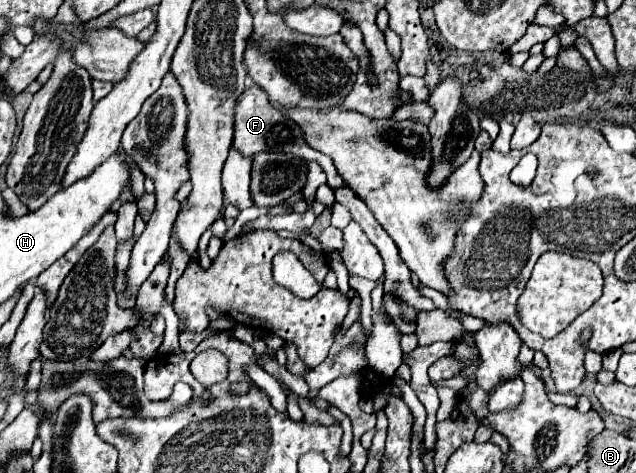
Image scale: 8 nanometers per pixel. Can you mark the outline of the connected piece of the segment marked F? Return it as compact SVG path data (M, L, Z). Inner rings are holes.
M248 87L248 89L244 89L244 93L236 101L236 107L234 107L234 139L232 139L232 145L234 145L236 151L240 151L246 157L252 157L252 155L262 153L262 151L272 151L272 153L282 151L282 153L292 153L296 157L302 157L306 161L316 161L326 171L328 185L332 189L340 189L340 187L346 185L344 179L338 175L332 159L326 157L326 155L322 155L320 151L312 149L306 143L302 129L292 119L288 119L280 109L272 107L270 101L268 101L268 95L260 87Z

